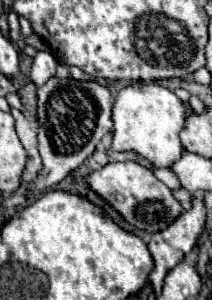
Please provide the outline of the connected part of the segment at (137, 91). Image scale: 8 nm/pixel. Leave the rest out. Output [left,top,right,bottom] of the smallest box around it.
[112,83,186,167]

